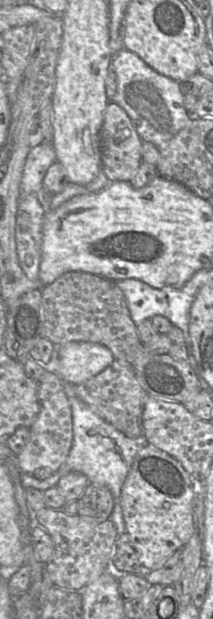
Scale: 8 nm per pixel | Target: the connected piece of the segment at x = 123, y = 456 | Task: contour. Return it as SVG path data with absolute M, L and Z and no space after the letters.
M64 384L64 391L71 408L73 425L72 446L65 462L49 478L44 480L38 480L31 474L21 473L21 483L25 488L33 487L40 491L45 491L51 487L55 487L60 478L69 472L84 474L90 483L103 485L110 490L113 497L113 510L110 520L120 535L126 532L120 503L122 485L130 471L137 452L145 444L145 440L144 438L129 438L99 417L75 395L73 386L73 384Z

